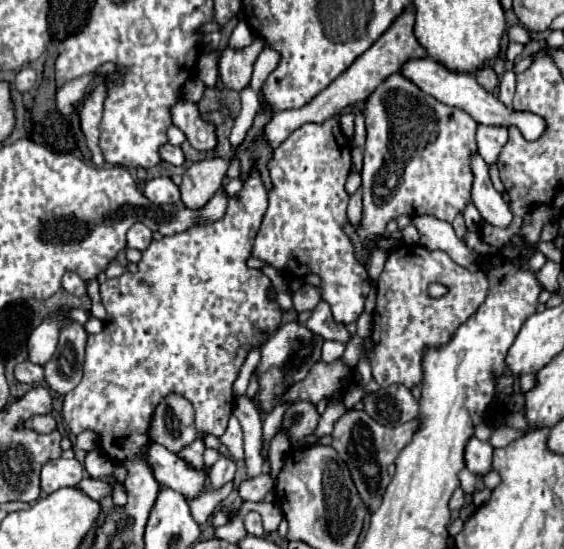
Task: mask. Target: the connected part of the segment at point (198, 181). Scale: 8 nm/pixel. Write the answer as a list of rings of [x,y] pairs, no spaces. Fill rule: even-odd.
[[[214,156],[206,158],[202,162],[196,162],[188,168],[188,172],[182,178],[182,202],[188,208],[200,208],[208,202],[208,196],[216,192],[216,188],[222,186],[222,178],[228,170],[228,158]]]

